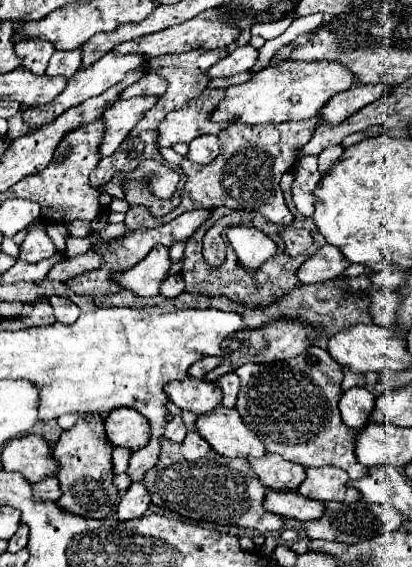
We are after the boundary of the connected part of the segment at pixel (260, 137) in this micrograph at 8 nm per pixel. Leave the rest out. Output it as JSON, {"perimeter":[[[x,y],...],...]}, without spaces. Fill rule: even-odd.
{"perimeter":[[[320,114],[312,116],[308,120],[298,120],[298,122],[284,122],[280,126],[274,126],[274,130],[278,130],[280,134],[280,142],[278,144],[270,144],[264,146],[264,142],[268,144],[268,140],[264,140],[264,130],[268,128],[268,124],[230,124],[226,130],[222,130],[218,134],[220,138],[220,154],[216,160],[212,160],[206,166],[194,164],[188,158],[182,160],[182,170],[188,176],[186,186],[182,190],[180,196],[180,206],[176,206],[170,214],[156,218],[152,216],[146,206],[130,206],[130,210],[126,212],[126,226],[128,232],[142,228],[142,226],[156,226],[152,222],[166,222],[176,218],[178,214],[184,214],[188,210],[196,210],[196,208],[216,208],[216,206],[228,206],[232,210],[254,210],[260,212],[262,216],[266,216],[270,222],[274,224],[282,224],[282,226],[290,226],[294,220],[294,214],[288,210],[288,206],[284,204],[282,198],[282,190],[278,186],[282,172],[290,170],[290,166],[294,164],[294,156],[296,156],[296,148],[302,146],[304,142],[308,142],[308,138],[314,132],[314,126],[320,122]]]}

